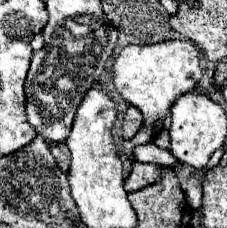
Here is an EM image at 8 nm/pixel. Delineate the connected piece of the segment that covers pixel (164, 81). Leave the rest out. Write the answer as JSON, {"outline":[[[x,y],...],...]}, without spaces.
{"outline":[[[166,40],[152,46],[126,46],[114,62],[114,86],[118,94],[132,106],[136,106],[144,116],[144,126],[140,132],[124,142],[124,150],[132,156],[134,146],[152,142],[154,134],[164,128],[164,118],[174,104],[174,100],[190,92],[202,78],[200,52],[190,40]]]}

